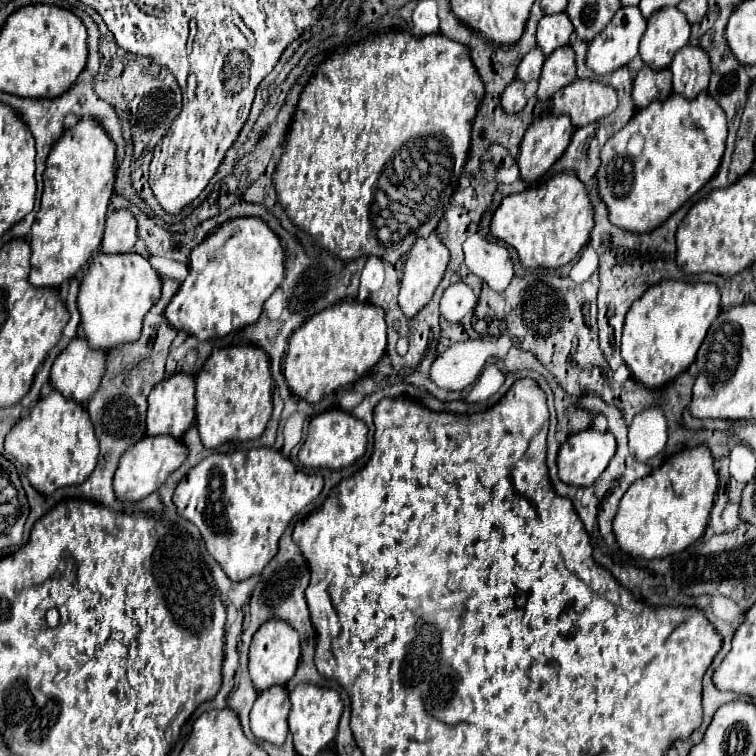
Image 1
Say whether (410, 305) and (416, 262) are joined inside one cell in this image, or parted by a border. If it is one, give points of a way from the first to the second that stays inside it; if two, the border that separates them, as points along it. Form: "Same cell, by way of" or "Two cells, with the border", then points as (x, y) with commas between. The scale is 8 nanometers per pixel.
Same cell, by way of (408, 297)

